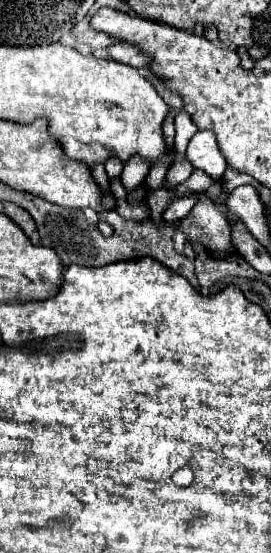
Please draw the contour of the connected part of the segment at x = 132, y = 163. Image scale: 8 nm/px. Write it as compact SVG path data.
M133 155L124 164L121 181L124 188L130 192L140 185L149 173L150 163L139 155Z

